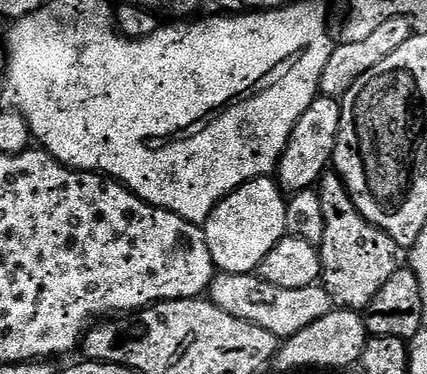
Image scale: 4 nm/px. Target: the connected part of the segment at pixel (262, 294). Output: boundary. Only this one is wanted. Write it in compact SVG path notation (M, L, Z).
M220 272L213 276L210 299L226 310L226 314L262 326L277 338L287 338L298 334L298 330L306 330L306 326L318 322L318 318L326 318L326 314L334 308L323 283L302 286L302 290L286 290L286 286L274 286L274 282L266 282L259 274L253 273Z

